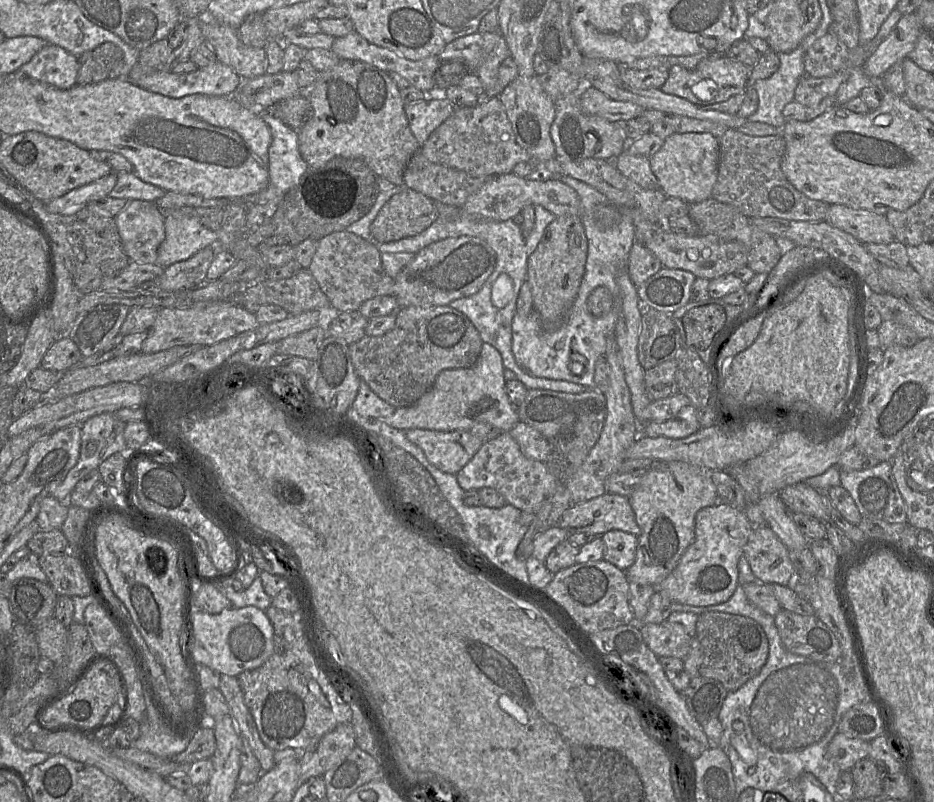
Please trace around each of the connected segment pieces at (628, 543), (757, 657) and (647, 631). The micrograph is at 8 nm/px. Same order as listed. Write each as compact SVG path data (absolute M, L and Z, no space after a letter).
M611 530L601 538L604 542L603 559L626 571L635 561L638 537L621 530Z
M705 612L698 615L696 639L703 648L699 675L720 682L728 692L736 691L759 674L769 655L765 631L755 620L725 612Z
M668 620L658 624L641 624L640 630L644 642L659 658L675 657L683 660L695 638L682 624Z

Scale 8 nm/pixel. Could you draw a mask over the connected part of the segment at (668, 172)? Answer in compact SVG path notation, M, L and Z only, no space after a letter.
M676 133L650 158L650 167L667 198L679 198L687 204L711 198L717 180L719 164L719 138L710 133Z

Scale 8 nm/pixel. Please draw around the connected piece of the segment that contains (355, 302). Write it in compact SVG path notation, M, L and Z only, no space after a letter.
M347 231L334 232L321 238L308 270L328 297L332 313L358 310L368 299L394 295L394 278L384 271L377 245L372 240Z

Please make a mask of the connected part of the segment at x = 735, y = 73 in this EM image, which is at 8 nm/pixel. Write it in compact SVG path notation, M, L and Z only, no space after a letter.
M726 55L701 60L692 69L674 65L669 69L668 78L660 88L664 93L684 98L696 105L709 105L728 100L731 96L746 92L750 75L748 66Z

